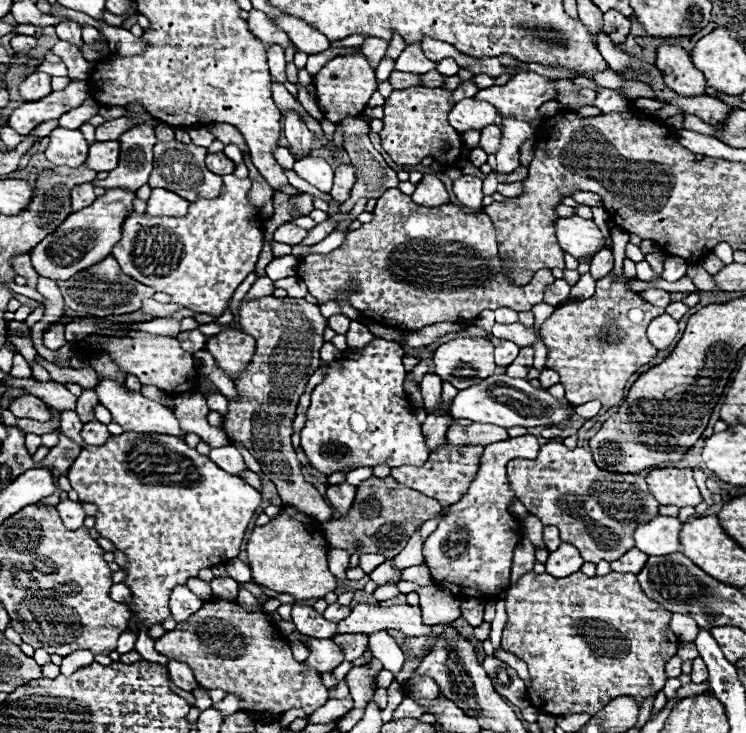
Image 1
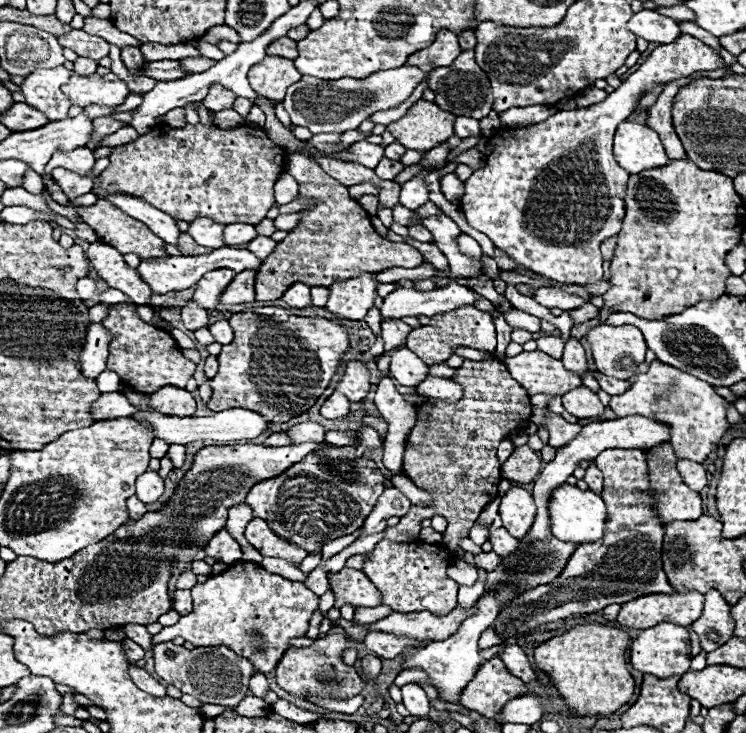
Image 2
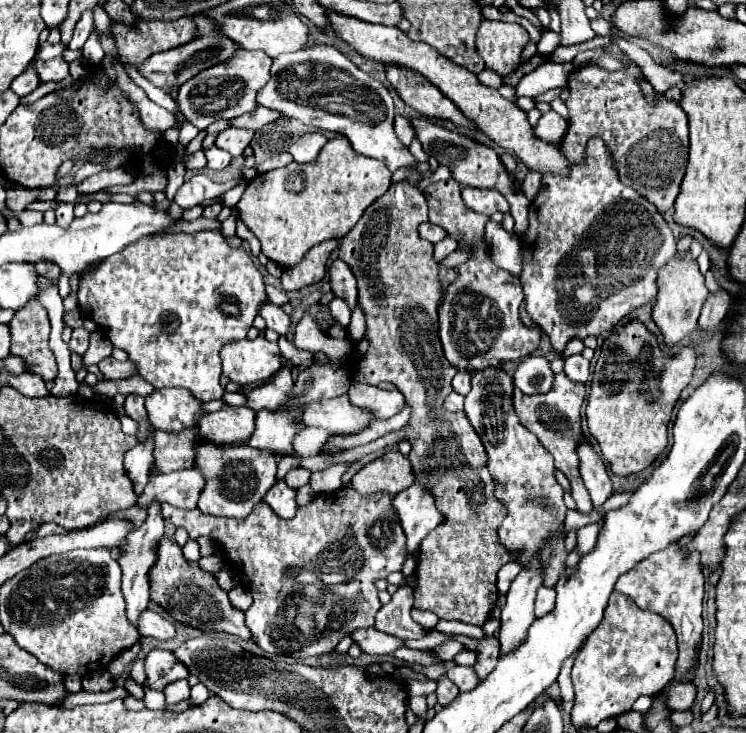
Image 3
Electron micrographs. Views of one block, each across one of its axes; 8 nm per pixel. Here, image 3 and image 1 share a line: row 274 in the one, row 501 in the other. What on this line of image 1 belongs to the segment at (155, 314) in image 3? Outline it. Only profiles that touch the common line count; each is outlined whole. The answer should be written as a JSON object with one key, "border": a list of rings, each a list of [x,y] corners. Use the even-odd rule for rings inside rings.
{"border":[[[124,432],[112,436],[104,446],[84,446],[68,472],[68,480],[80,494],[80,502],[98,506],[94,514],[98,534],[126,554],[128,564],[122,568],[126,572],[124,584],[132,594],[126,606],[132,618],[146,626],[162,624],[170,616],[168,600],[174,586],[186,584],[188,578],[196,578],[204,568],[224,564],[238,556],[246,526],[262,502],[260,492],[242,478],[220,470],[208,456],[188,448],[180,438],[166,434]]]}

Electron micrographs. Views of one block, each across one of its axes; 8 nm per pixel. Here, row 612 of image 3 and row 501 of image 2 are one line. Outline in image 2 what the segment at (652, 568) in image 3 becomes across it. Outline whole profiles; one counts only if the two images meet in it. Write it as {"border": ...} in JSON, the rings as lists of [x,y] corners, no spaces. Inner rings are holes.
{"border":[[[664,442],[664,444],[658,444],[654,448],[650,448],[646,452],[648,456],[648,470],[650,470],[650,484],[652,488],[656,488],[656,510],[658,510],[658,516],[664,524],[668,522],[674,522],[674,520],[696,520],[698,516],[702,516],[702,498],[698,492],[690,490],[678,470],[676,470],[676,456],[672,452],[672,448]]]}

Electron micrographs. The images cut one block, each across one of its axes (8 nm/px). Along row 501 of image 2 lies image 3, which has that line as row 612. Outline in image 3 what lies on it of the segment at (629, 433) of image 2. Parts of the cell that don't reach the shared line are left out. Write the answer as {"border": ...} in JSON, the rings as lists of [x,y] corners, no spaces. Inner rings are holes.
{"border":[[[540,586],[538,594],[536,594],[536,616],[548,614],[554,608],[554,598],[556,598],[556,590],[554,588]]]}

